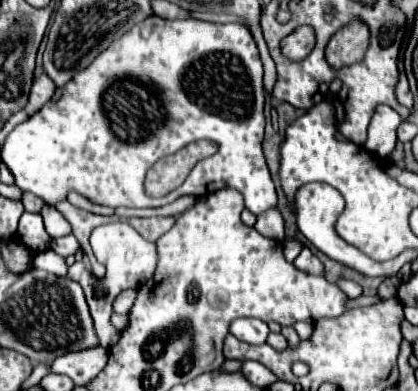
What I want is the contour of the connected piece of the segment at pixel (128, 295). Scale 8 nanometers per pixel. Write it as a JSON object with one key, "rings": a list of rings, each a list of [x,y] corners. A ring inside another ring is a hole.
{"rings":[[[124,290],[124,292],[116,298],[116,302],[114,302],[114,312],[118,312],[118,314],[128,314],[130,308],[132,308],[132,304],[134,304],[134,300],[136,300],[136,290]]]}

